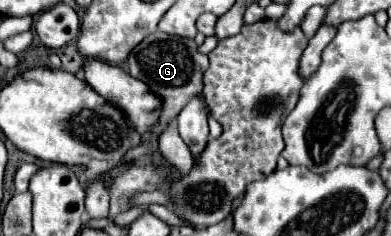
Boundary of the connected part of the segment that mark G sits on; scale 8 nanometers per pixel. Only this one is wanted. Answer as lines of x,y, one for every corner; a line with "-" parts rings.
154,32
144,42
140,42
128,58
128,72
130,76
144,80
152,92
158,92
162,98
162,116
158,126
154,128
156,134
160,134
174,116
180,114
184,104
194,96
202,92
202,74
208,68
208,56
198,52
198,46
190,38
170,36
162,32

